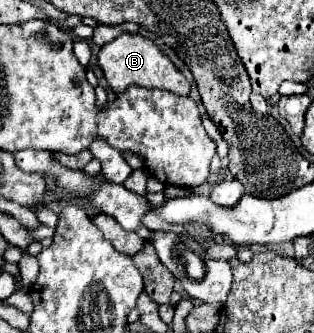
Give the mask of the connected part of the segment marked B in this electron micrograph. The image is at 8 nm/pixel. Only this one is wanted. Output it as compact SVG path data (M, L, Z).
M121 34L119 38L107 42L97 56L97 62L105 74L105 80L109 82L111 90L115 94L125 92L129 86L141 86L147 90L159 88L159 90L167 90L167 92L175 92L179 96L187 96L189 94L189 82L187 78L175 68L175 64L155 46L155 42L151 42L149 38L143 38L139 34Z

